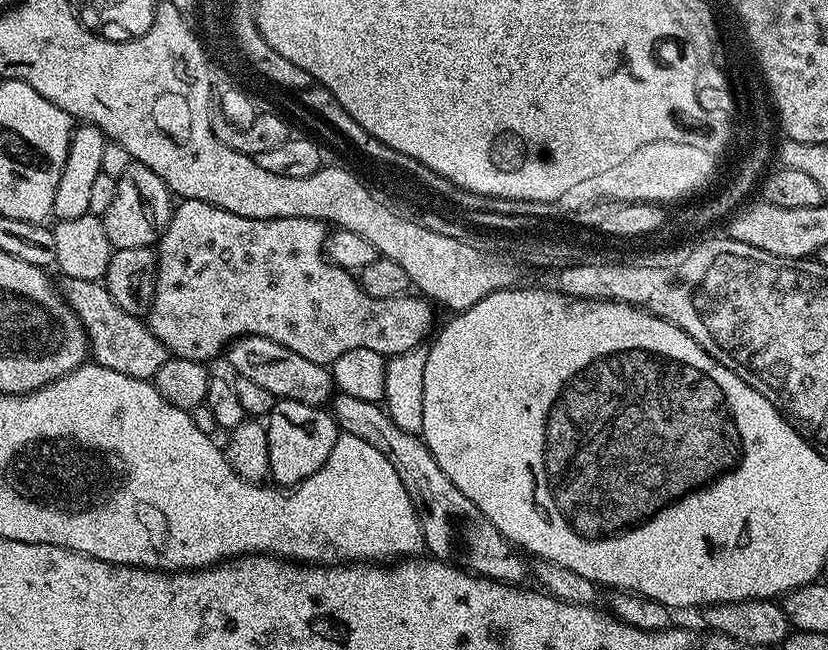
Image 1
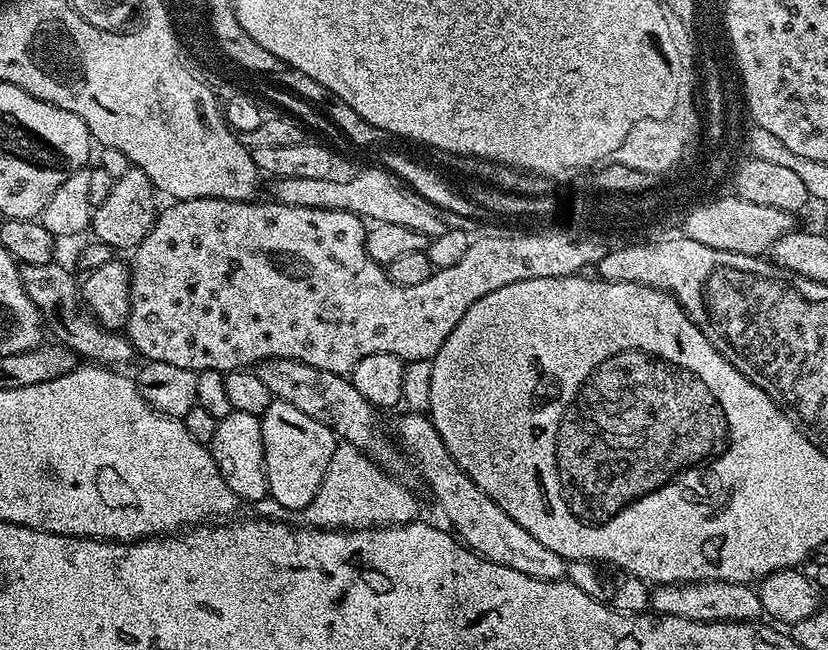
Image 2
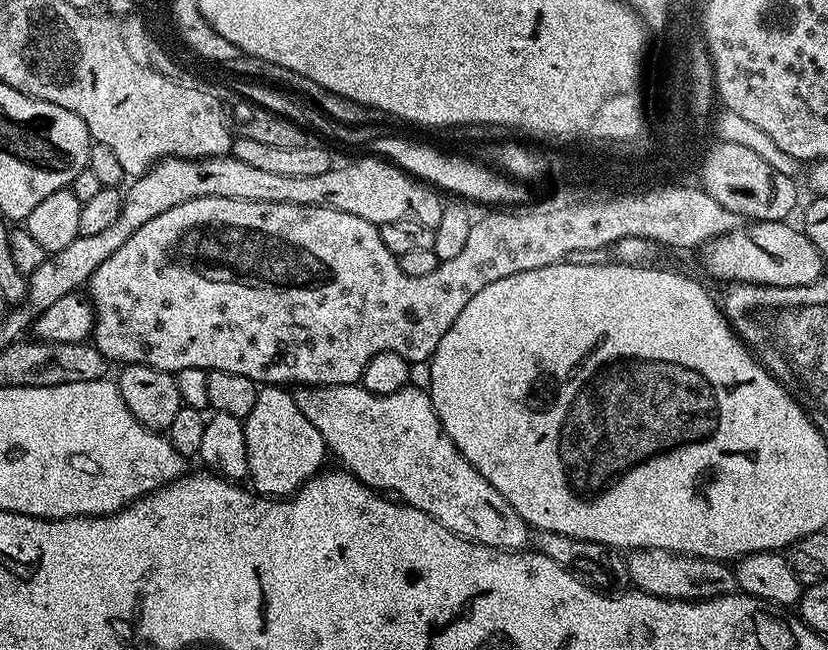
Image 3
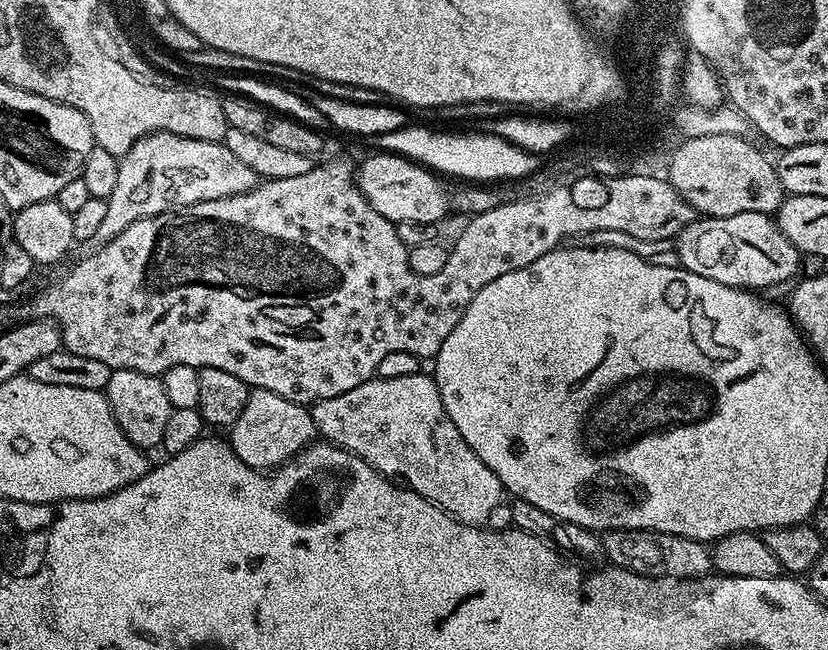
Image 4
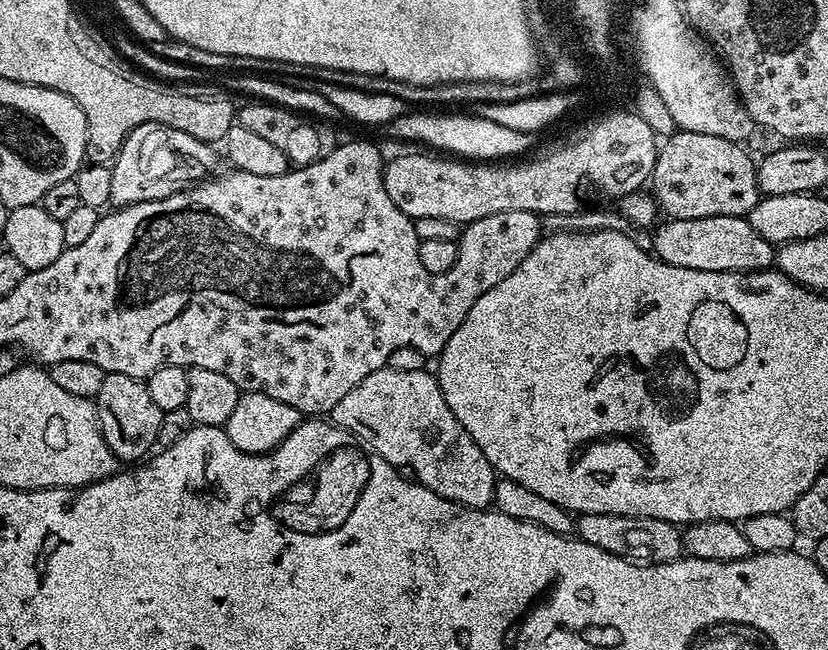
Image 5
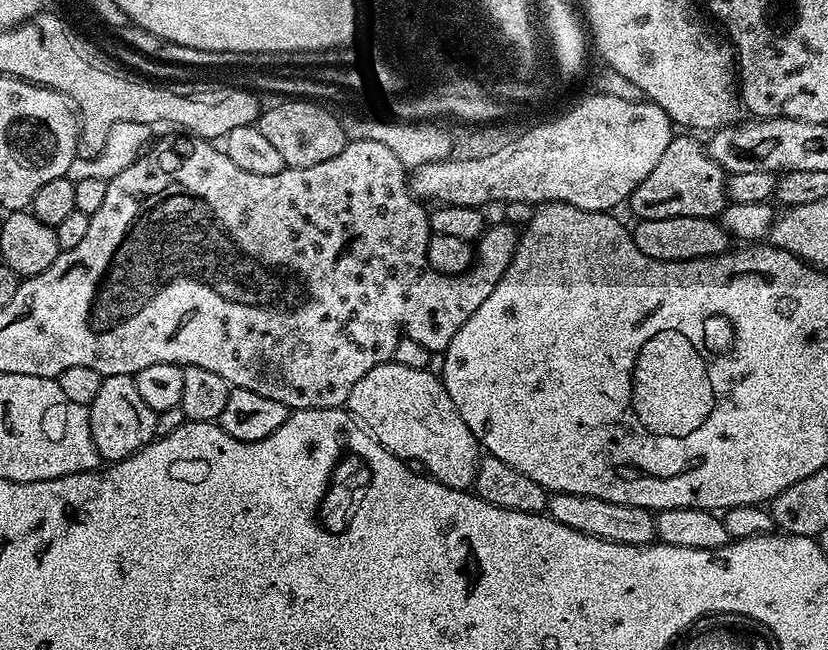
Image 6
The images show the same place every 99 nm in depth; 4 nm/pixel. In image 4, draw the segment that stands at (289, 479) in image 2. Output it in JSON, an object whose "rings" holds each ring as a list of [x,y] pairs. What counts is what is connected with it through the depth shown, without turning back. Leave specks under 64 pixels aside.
{"rings":[[[254,388],[248,393],[246,407],[242,409],[238,422],[232,424],[230,435],[232,449],[242,462],[246,462],[246,466],[275,470],[313,443],[318,433],[312,413],[305,405],[290,402],[271,390]]]}

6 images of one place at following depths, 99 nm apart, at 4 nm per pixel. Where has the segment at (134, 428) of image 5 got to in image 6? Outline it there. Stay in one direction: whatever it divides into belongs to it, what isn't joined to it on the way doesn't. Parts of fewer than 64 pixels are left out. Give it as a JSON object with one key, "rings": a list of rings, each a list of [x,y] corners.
{"rings":[[[106,376],[94,402],[87,405],[90,434],[101,461],[115,462],[134,455],[157,439],[155,422],[157,413],[146,406],[138,395],[138,386],[130,376]]]}

